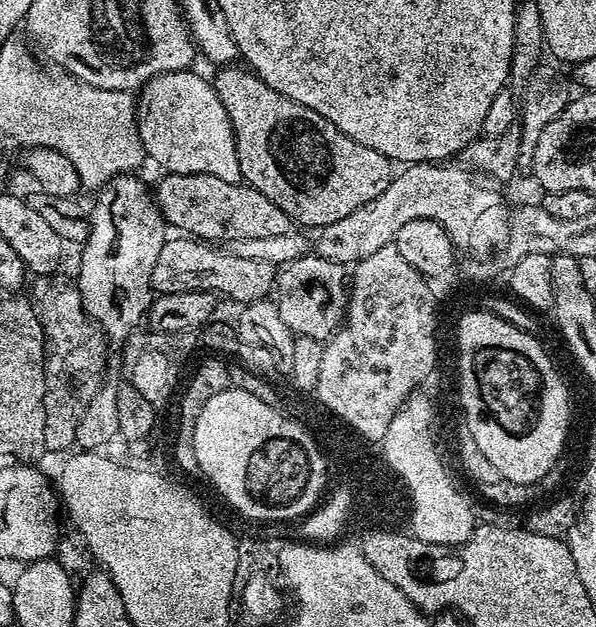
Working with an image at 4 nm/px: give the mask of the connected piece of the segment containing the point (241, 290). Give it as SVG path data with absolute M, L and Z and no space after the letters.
M192 236L177 237L181 238L170 237L163 244L159 260L155 260L155 268L151 272L152 287L158 295L207 292L222 299L225 297L248 304L264 299L268 295L265 293L274 289L275 268L271 264L263 260L243 260L241 256L214 248Z

